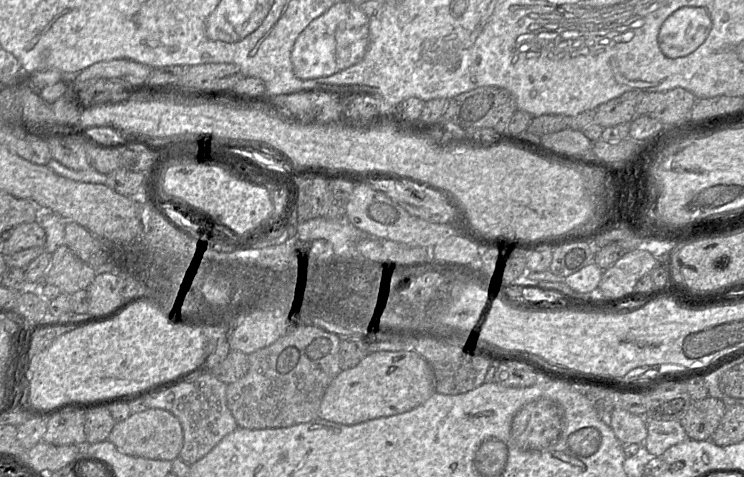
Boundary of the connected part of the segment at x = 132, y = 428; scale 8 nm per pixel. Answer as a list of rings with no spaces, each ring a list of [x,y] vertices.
[[[159,408],[131,414],[126,420],[115,424],[108,437],[108,440],[124,454],[168,461],[179,457],[183,439],[183,429],[178,418],[171,412]]]

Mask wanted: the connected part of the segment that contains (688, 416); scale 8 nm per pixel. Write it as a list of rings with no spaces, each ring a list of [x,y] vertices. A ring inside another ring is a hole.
[[[707,396],[693,401],[679,422],[689,439],[709,440],[720,424],[726,407],[721,400]]]

